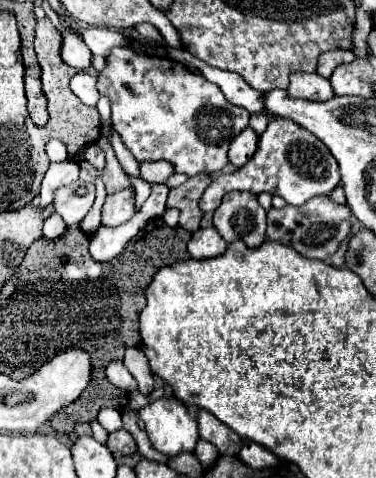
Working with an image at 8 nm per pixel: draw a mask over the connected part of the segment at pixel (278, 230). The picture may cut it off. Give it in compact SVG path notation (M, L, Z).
M329 197L311 199L311 203L305 203L303 207L287 205L283 209L269 209L267 211L267 239L289 245L303 257L325 261L337 251L339 243L345 241L345 237L349 235L351 231L351 223L347 221L349 215L351 215L351 209L347 205L337 205Z

